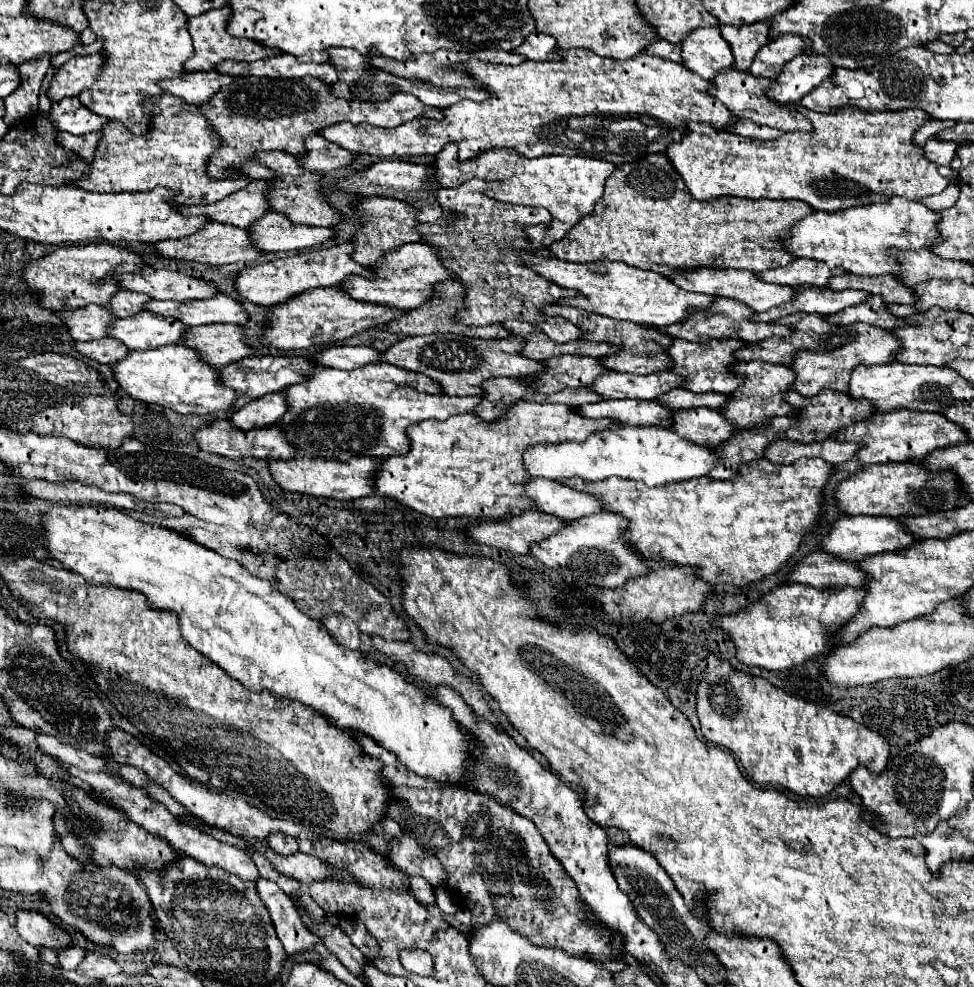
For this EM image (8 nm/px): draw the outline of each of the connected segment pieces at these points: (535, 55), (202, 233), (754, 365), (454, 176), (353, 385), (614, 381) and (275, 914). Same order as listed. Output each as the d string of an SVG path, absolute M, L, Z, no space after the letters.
M532 31L524 39L524 43L520 47L516 47L512 53L524 55L526 59L532 59L532 61L560 59L558 53L556 53L556 41L554 41L554 37L550 37L546 33L538 33L538 31Z
M208 221L202 229L198 229L192 235L180 237L180 239L164 239L154 243L154 251L158 257L174 259L174 261L194 261L194 263L206 263L206 265L226 265L226 263L252 263L260 257L260 253L248 243L246 229L228 227L224 223Z
M748 361L748 363L734 363L732 371L736 375L744 377L744 385L738 387L734 393L730 393L726 405L720 407L720 411L728 423L736 423L738 429L744 429L744 427L756 425L758 415L762 415L764 419L776 417L776 415L792 415L794 409L780 397L784 391L788 391L788 387L794 379L794 371L790 371L790 367L760 363L760 361Z
M448 145L444 147L434 161L434 181L440 187L458 187L468 179L484 179L488 189L484 191L490 199L506 201L506 203L520 203L532 207L544 207L554 217L550 227L534 225L528 227L528 239L532 247L548 247L554 241L562 239L574 223L588 215L594 209L596 199L600 199L604 191L604 179L616 169L608 161L590 159L590 157L556 157L544 155L536 159L524 159L520 155L512 155L512 151L482 151L480 155L458 161L458 147Z
M378 361L360 369L340 371L340 369L312 369L308 379L284 389L288 411L274 423L280 427L288 443L306 457L324 457L324 459L350 459L350 457L390 457L390 455L406 455L408 453L408 437L406 427L412 423L420 423L424 419L448 419L456 413L472 411L480 399L478 397L448 397L440 395L440 387L434 387L430 379L424 375L408 375L392 367L390 363Z
M604 371L596 377L590 391L598 393L602 399L656 399L658 395L678 389L680 381L670 371L652 375L630 375L618 371Z
M258 879L258 891L260 891L260 897L264 899L264 905L268 907L272 915L278 939L282 941L290 957L304 951L314 951L314 945L322 943L318 935L312 935L306 929L306 925L298 917L296 907L292 907L292 901L274 881Z

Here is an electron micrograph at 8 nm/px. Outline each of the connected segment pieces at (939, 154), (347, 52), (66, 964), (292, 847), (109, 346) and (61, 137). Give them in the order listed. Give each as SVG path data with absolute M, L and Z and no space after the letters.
M928 139L924 145L924 157L938 166L947 166L954 159L956 149L958 149L958 145L952 141Z
M332 49L328 63L338 69L338 81L332 83L332 93L336 97L348 99L350 97L348 87L352 85L352 79L356 79L356 75L362 75L362 71L368 71L368 63L364 63L364 55L352 49Z
M66 947L64 951L58 951L58 961L62 963L62 969L76 969L84 955L86 951L80 947Z
M276 833L276 835L270 835L268 837L268 845L272 847L272 851L276 851L278 855L282 857L288 857L288 855L294 855L298 851L298 843L294 837L288 837L284 833Z
M108 337L96 339L96 341L76 341L74 347L82 357L88 357L88 359L94 359L100 363L108 363L108 365L112 365L118 359L128 355L128 349L124 349L124 345L120 345Z
M56 133L56 145L64 147L66 151L76 153L84 161L92 161L92 153L96 151L96 139L100 133L86 133L86 135L72 135L72 133Z

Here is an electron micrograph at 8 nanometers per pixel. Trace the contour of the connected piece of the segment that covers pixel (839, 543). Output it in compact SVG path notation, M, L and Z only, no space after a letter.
M842 515L838 521L834 521L834 525L830 527L830 531L822 537L820 547L822 551L844 559L844 561L862 561L866 557L872 557L876 553L882 551L898 551L904 549L908 545L912 545L916 539L912 535L906 535L904 527L900 521L894 521L892 517L848 517Z

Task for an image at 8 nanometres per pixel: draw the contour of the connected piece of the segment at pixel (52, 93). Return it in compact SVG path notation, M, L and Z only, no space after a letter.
M78 55L72 57L66 65L58 67L50 79L46 91L52 103L62 101L64 97L76 97L82 89L90 87L96 81L96 73L104 63L104 55Z

